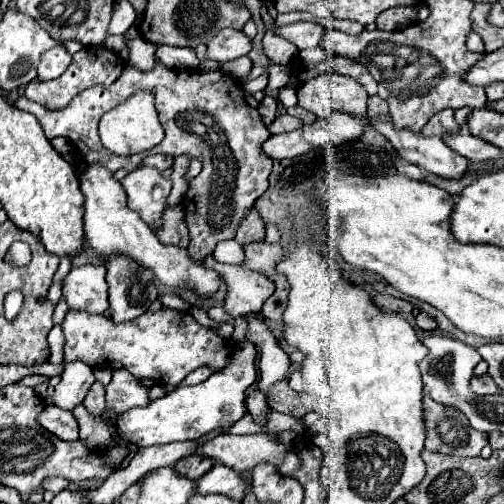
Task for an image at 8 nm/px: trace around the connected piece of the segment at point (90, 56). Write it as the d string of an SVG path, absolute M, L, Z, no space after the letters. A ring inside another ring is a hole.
M83 47L81 51L77 51L73 55L73 61L71 65L67 67L67 71L59 77L59 79L53 79L53 81L31 81L27 87L25 87L25 97L51 109L51 111L59 111L63 107L67 107L81 91L93 87L93 85L111 85L113 81L117 81L117 77L121 75L125 67L125 61L111 49L107 47Z

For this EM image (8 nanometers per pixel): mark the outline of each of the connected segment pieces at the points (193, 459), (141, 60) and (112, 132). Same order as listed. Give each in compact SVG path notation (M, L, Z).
M189 455L189 457L181 459L181 463L177 463L175 469L177 469L181 475L197 481L197 479L201 479L213 465L215 465L215 463L213 463L213 459L209 459L209 457Z
M135 37L135 39L131 39L127 43L127 47L131 51L129 53L129 63L133 63L139 69L153 67L153 63L155 63L155 49L153 49L153 45L145 43L145 39L141 39L141 37Z
M139 91L137 95L131 95L121 107L115 107L113 111L105 113L103 119L99 121L99 135L101 135L101 143L115 155L141 153L161 143L163 127L159 125L157 111L153 107L153 97L145 91Z

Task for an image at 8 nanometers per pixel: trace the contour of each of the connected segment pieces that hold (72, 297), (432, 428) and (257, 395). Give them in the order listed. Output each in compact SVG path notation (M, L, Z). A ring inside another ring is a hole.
M105 265L73 267L63 281L63 297L69 309L105 313L109 307Z
M429 395L423 397L423 419L425 419L425 449L457 455L477 457L489 443L489 435L475 431L469 419L455 407L433 401Z
M251 391L249 395L247 395L247 401L245 401L245 405L247 405L247 409L249 409L249 413L251 413L251 417L255 419L255 423L259 423L259 425L265 425L265 419L263 419L263 413L265 413L265 409L267 409L267 401L265 401L265 395L261 393L261 391Z

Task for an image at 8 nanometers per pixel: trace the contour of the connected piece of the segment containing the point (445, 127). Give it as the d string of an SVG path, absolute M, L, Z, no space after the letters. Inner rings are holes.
M443 109L429 119L429 123L423 127L421 135L423 137L431 137L431 135L443 137L443 135L449 135L449 133L459 133L459 131L461 131L461 127L453 119L453 109Z

